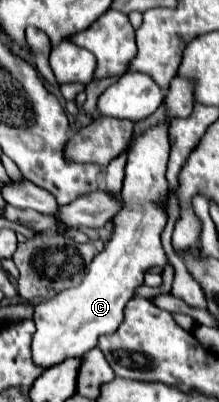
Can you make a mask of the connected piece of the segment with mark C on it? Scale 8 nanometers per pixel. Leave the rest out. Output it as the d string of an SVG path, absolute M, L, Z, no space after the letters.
M175 76L167 92L167 120L133 140L125 166L123 182L123 210L115 216L115 228L111 240L103 252L97 254L89 266L85 280L69 290L63 290L55 298L49 298L35 306L33 322L37 332L33 334L33 364L39 368L51 368L67 358L81 358L87 350L97 346L99 336L113 334L123 322L123 308L133 296L133 290L143 284L143 274L151 266L165 268L169 264L163 246L161 232L167 222L167 214L159 202L167 194L167 158L169 138L167 124L173 116L189 116L193 108L193 84L187 78Z

